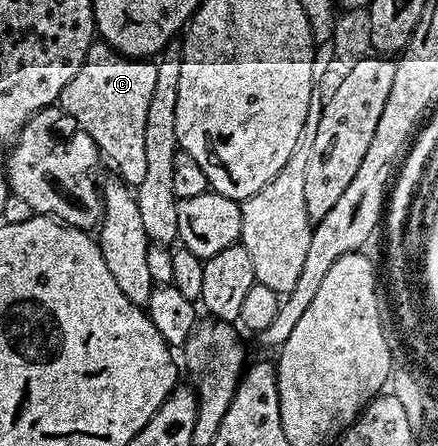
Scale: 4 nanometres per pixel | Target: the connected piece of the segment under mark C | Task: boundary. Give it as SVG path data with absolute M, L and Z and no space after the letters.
M94 42L83 66L79 66L79 74L61 91L59 107L91 134L102 157L117 167L116 175L130 186L143 182L147 171L143 134L151 96L155 94L156 73L157 66L152 59L123 56L104 42Z

